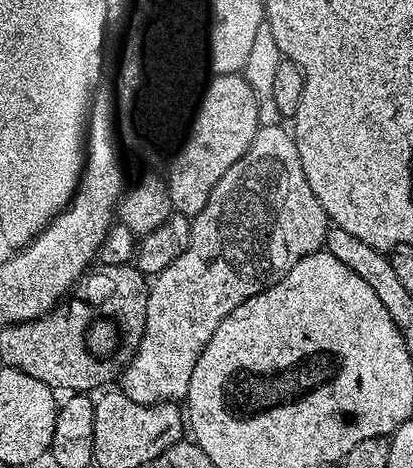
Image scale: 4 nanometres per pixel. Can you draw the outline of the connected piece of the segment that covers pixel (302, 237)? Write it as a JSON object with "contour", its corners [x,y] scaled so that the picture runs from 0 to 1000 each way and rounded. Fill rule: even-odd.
{"contour":[[[680,265],[630,271],[598,325],[579,344],[559,350],[559,359],[530,385],[530,393],[521,393],[501,444],[492,444],[492,453],[482,453],[465,468],[462,521],[453,530],[453,538],[443,547],[433,547],[433,556],[424,556],[424,564],[395,573],[395,581],[385,581],[361,603],[356,684],[346,701],[341,733],[288,810],[293,840],[308,844],[317,855],[327,855],[327,863],[375,868],[383,859],[426,861],[431,855],[446,853],[458,840],[462,795],[472,795],[472,769],[482,769],[492,744],[501,744],[501,726],[511,726],[511,718],[521,718],[521,701],[530,701],[530,692],[540,692],[540,684],[550,675],[559,675],[559,667],[569,667],[569,658],[579,658],[579,650],[588,650],[588,641],[637,624],[651,611],[663,611],[676,598],[685,598],[685,590],[695,590],[695,581],[705,581],[705,573],[714,573],[714,564],[724,564],[724,556],[734,556],[746,543],[760,543],[765,534],[785,528],[787,504],[801,489],[801,476],[782,453],[782,436],[772,436],[763,410],[753,410],[753,393],[743,393],[743,376],[734,376],[734,350],[724,350],[724,316],[714,308],[707,284],[692,271],[688,278],[685,271],[688,267]]]}

